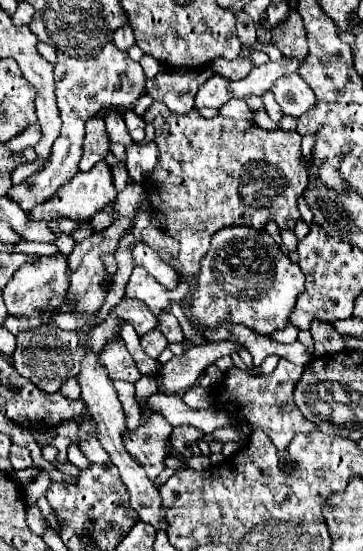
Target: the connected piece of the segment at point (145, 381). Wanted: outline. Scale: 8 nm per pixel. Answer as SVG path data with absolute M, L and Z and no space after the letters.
M141 377L141 379L135 383L135 389L137 389L139 401L143 403L145 397L157 393L157 389L159 389L159 377Z

